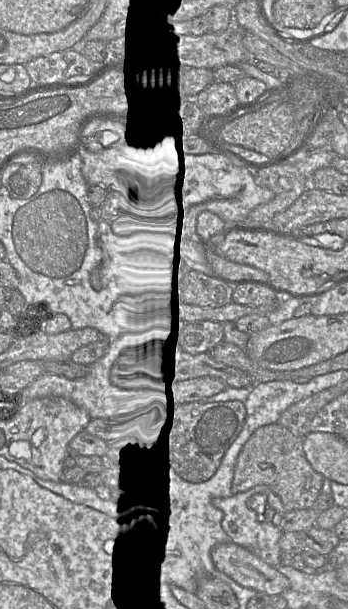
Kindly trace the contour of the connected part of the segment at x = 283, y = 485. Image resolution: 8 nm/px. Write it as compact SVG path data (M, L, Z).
M279 423L256 429L241 449L234 469L232 494L267 485L280 499L286 511L313 508L321 493L324 477L316 472L303 451L304 438L294 435Z

